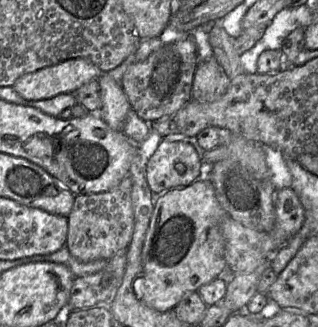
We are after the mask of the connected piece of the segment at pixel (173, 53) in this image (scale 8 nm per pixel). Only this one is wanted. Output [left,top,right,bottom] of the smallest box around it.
[121,34,198,123]

